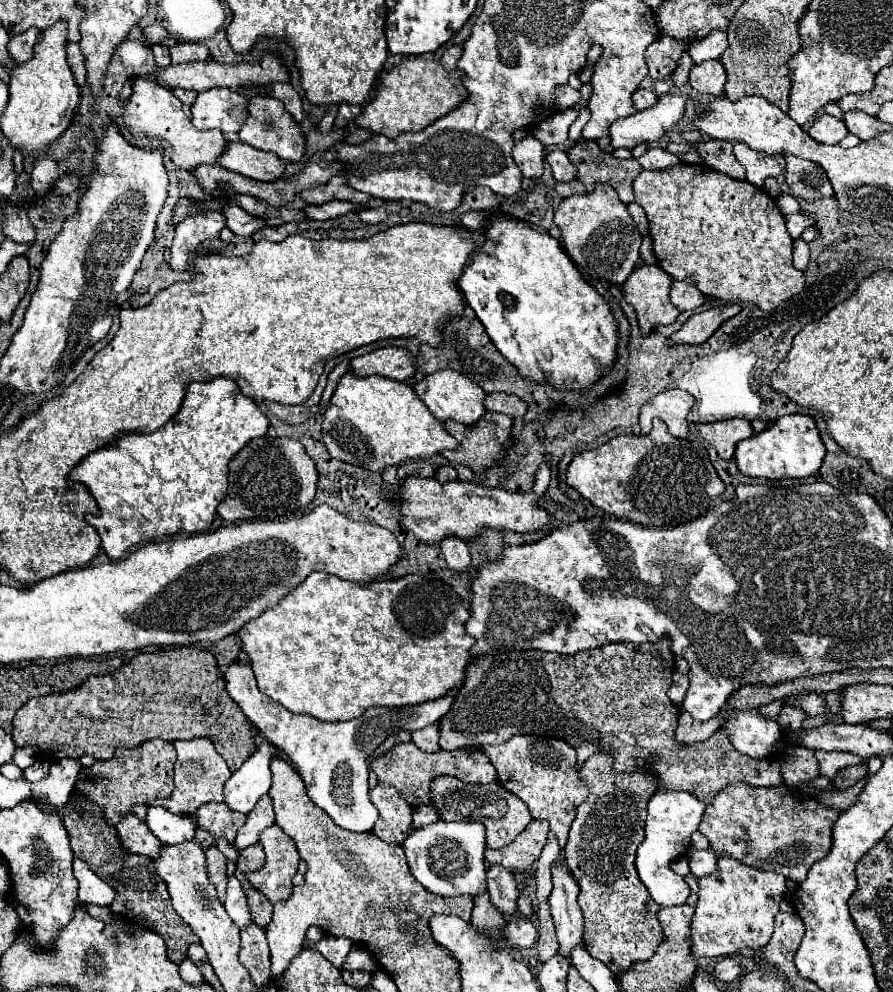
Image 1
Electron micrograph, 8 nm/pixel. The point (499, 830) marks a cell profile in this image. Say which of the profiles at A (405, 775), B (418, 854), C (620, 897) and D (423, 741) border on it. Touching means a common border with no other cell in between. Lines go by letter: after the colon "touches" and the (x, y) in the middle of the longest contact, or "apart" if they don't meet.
A: touches (458, 780)
B: touches (469, 820)
C: apart
D: apart

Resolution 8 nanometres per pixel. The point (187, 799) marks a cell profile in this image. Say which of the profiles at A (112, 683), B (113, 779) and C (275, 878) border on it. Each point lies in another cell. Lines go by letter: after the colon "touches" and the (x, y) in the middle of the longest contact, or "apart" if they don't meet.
A: touches (213, 745)
B: touches (172, 777)
C: apart

